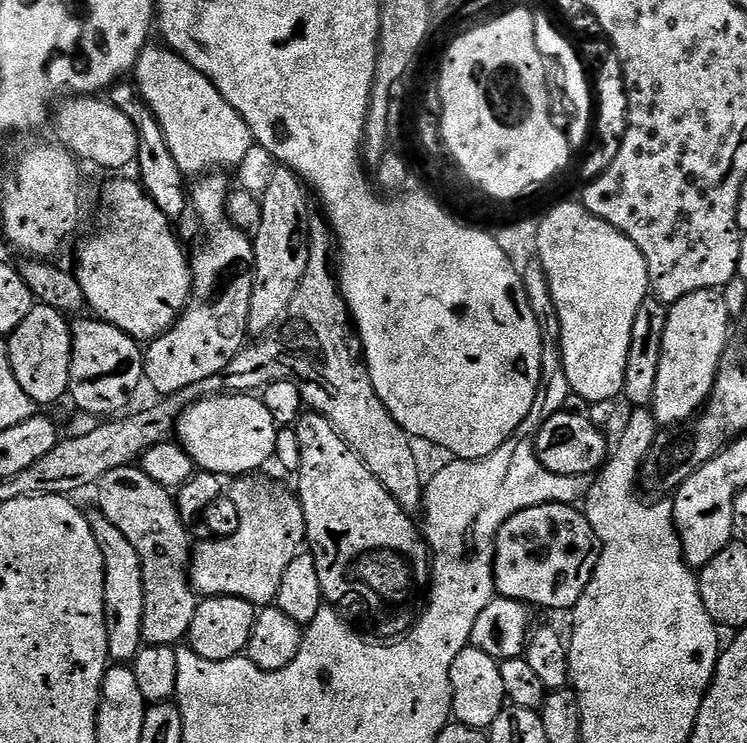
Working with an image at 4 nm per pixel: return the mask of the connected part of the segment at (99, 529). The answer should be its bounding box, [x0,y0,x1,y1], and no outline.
[87,510,144,662]

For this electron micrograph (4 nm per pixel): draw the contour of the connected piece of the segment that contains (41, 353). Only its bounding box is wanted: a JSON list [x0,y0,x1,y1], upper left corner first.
[7,303,72,405]

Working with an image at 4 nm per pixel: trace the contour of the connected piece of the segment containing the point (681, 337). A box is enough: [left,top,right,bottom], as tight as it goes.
[650,290,730,425]

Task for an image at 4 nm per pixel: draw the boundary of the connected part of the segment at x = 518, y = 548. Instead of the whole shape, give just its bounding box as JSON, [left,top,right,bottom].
[496,504,600,612]

